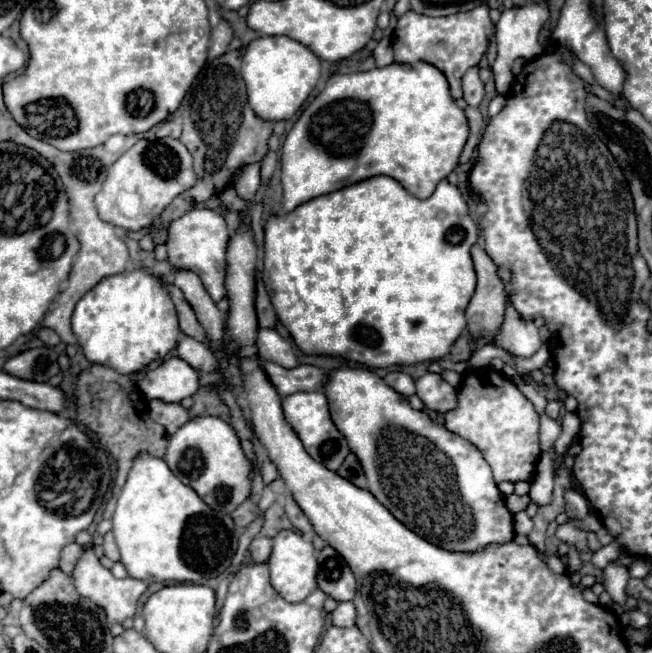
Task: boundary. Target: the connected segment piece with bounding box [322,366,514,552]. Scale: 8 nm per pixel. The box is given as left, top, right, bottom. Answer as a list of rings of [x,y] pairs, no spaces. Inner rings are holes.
[[[348,366],[328,370],[322,390],[328,396],[332,422],[340,428],[350,450],[358,456],[364,468],[368,490],[404,526],[428,542],[454,552],[476,552],[492,542],[510,542],[514,538],[512,514],[508,512],[504,496],[492,478],[492,470],[488,468],[484,456],[468,440],[432,422],[424,412],[410,408],[406,398],[392,390],[372,370]]]

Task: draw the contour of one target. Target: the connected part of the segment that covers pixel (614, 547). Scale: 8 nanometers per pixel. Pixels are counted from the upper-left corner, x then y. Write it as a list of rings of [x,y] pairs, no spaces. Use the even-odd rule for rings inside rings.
[[[614,540],[614,542],[610,542],[608,546],[602,546],[596,554],[592,554],[592,564],[596,566],[596,568],[606,568],[610,562],[614,562],[618,556],[622,554],[622,548],[620,548],[620,544]]]

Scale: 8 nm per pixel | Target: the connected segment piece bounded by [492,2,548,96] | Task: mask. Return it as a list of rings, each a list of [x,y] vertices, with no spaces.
[[[526,4],[522,8],[510,8],[504,10],[500,20],[496,22],[496,60],[492,64],[492,74],[494,74],[494,84],[496,84],[496,92],[506,96],[510,92],[510,86],[514,82],[514,74],[512,74],[512,66],[516,60],[534,60],[540,54],[544,54],[544,48],[538,42],[538,34],[542,24],[548,20],[548,4]]]

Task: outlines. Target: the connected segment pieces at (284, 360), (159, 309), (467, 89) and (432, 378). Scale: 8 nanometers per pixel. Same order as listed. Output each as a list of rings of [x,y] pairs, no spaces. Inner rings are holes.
[[[258,328],[256,332],[258,356],[270,362],[276,362],[284,368],[296,368],[298,360],[292,350],[292,344],[284,340],[274,328]]]
[[[134,268],[130,272],[120,272],[116,276],[106,276],[92,288],[92,292],[86,292],[72,314],[72,330],[84,350],[84,356],[90,362],[98,362],[110,368],[116,368],[118,372],[134,372],[142,366],[148,366],[154,360],[162,360],[178,342],[180,328],[178,328],[178,316],[176,308],[172,304],[168,286],[162,282],[160,276],[146,272],[144,268]]]
[[[472,66],[462,76],[462,88],[464,88],[464,100],[468,102],[468,106],[478,106],[480,100],[484,98],[484,84],[478,76],[478,66]]]
[[[424,374],[416,380],[416,394],[428,410],[442,414],[456,408],[456,388],[442,380],[440,374]]]

